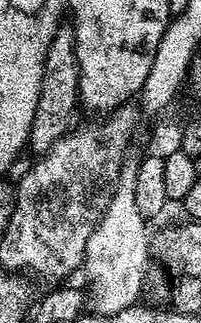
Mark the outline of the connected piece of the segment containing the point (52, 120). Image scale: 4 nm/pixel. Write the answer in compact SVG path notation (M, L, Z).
M62 25L52 37L52 45L48 47L46 68L40 85L40 97L36 105L36 117L32 117L28 147L29 150L35 151L35 156L46 155L52 149L52 145L56 145L56 141L63 139L75 126L74 114L80 111L79 85L80 73L78 72L74 28L70 25Z

